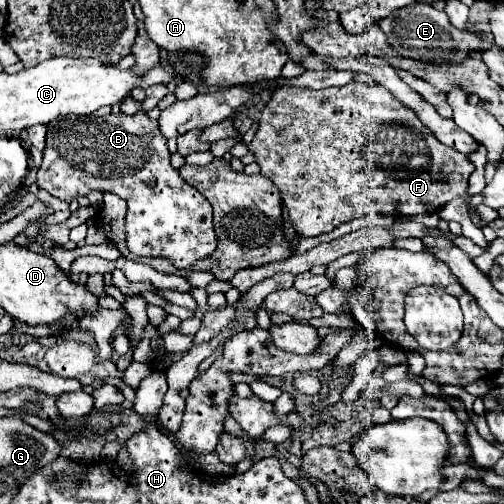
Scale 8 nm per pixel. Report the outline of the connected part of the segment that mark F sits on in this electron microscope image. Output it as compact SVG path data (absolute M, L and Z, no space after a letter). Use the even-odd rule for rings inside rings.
M358 81L320 91L300 87L274 91L270 103L262 111L258 131L248 149L256 155L260 173L278 187L282 203L288 209L288 217L294 229L302 235L330 233L338 225L368 213L390 215L396 219L418 213L434 213L456 197L468 197L464 179L468 179L474 171L474 165L466 159L466 155L436 141L436 137L420 121L416 121L414 111L398 103L388 89L378 83L364 85ZM400 145L406 147L406 155L410 151L410 167L402 157L404 151ZM366 149L370 149L370 157L374 157L382 169L366 159Z

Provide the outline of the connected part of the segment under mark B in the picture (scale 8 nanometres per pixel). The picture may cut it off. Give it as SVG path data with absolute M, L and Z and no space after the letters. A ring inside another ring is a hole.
M144 111L136 115L126 113L110 113L106 117L60 117L58 121L50 121L46 133L46 147L42 165L38 169L38 181L42 189L46 189L52 197L62 201L70 201L80 193L88 193L92 189L98 191L112 191L118 193L122 199L128 201L125 218L126 245L130 253L140 257L164 257L174 267L186 269L194 263L210 257L216 249L216 235L212 225L212 205L186 185L178 171L170 165L170 151L166 147L166 139L158 133L156 121L148 119ZM150 179L156 179L156 185L150 187Z

